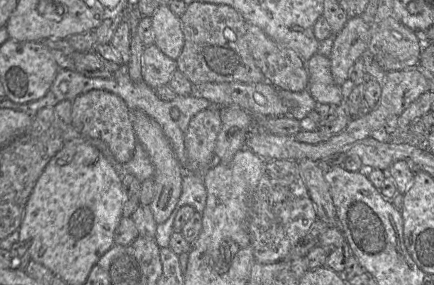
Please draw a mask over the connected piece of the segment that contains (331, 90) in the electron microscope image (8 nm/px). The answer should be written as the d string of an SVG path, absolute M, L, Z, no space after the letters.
M314 54L307 62L308 92L319 104L333 107L341 104L342 86L337 85L332 77L329 57Z

